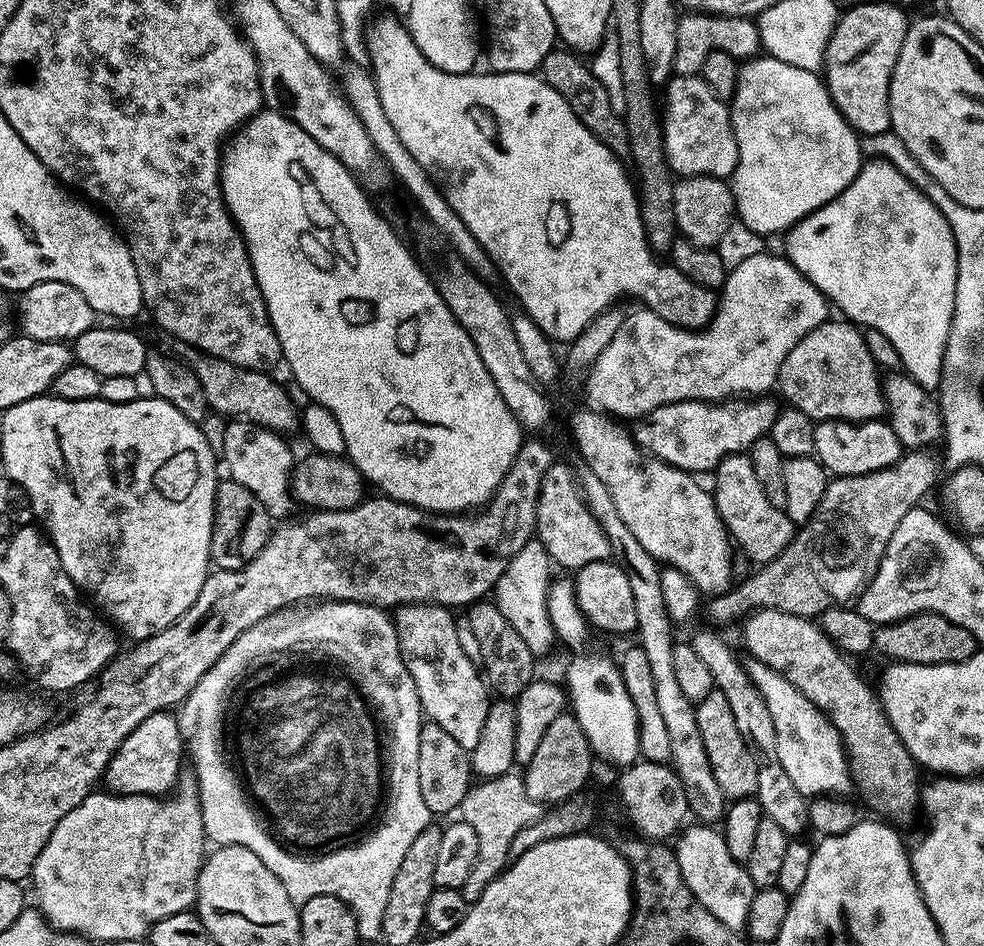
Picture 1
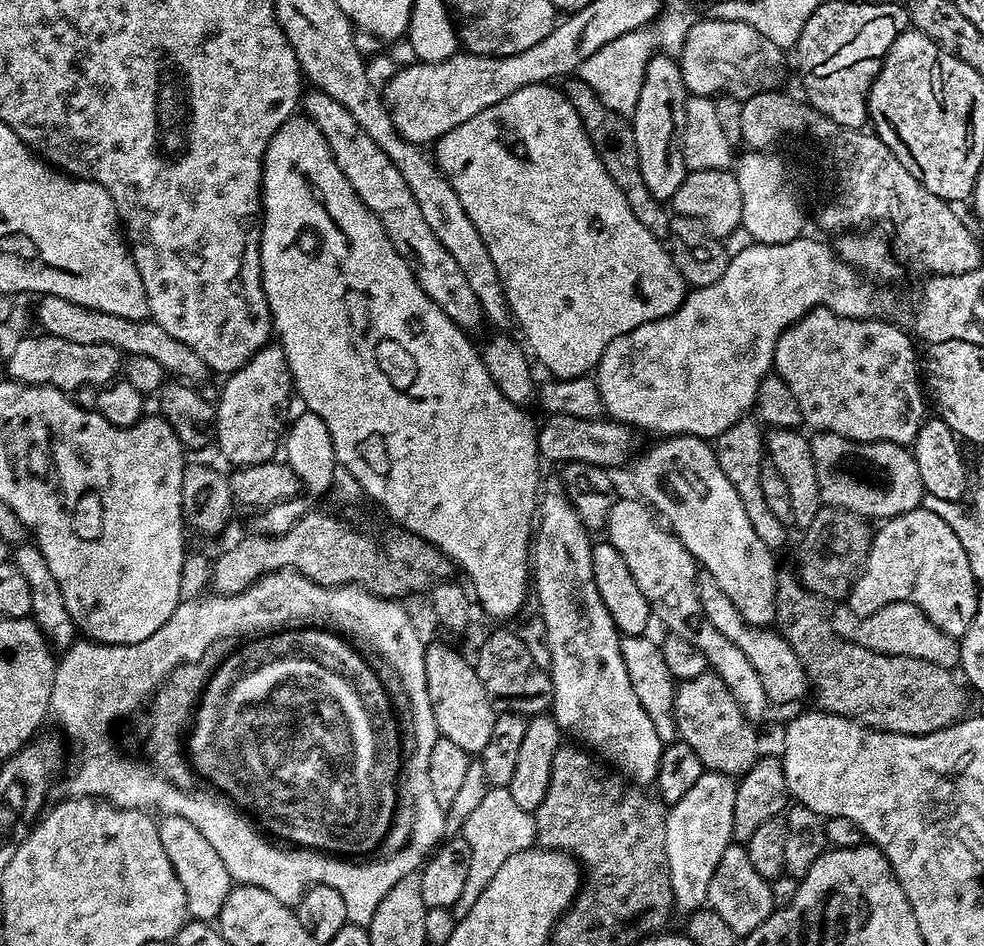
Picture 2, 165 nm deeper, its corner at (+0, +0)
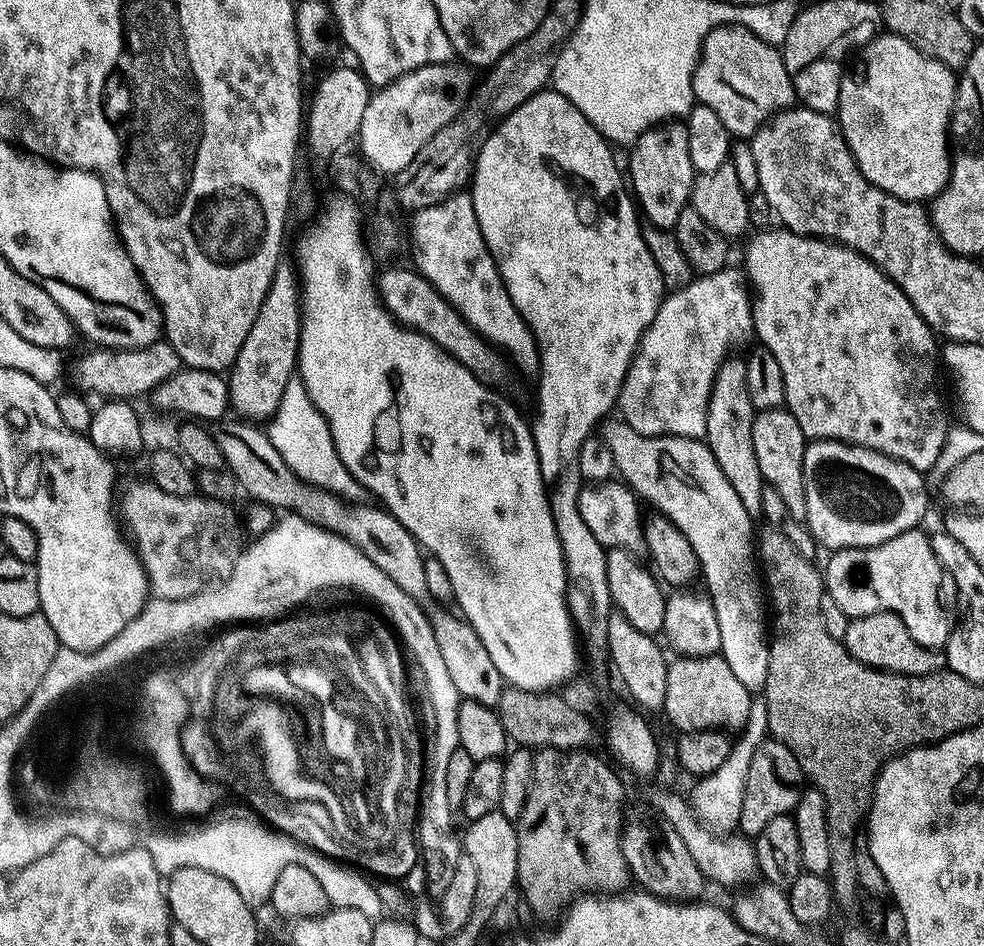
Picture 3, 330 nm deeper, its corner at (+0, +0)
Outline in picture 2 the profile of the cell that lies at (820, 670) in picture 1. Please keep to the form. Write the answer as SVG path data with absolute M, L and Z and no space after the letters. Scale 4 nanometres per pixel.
M701 571L697 575L696 585L698 586L698 598L702 602L702 610L706 610L706 618L710 618L710 623L725 638L730 638L730 642L734 642L734 646L738 646L738 650L742 650L742 654L746 654L746 658L750 658L750 663L758 673L758 679L766 689L769 705L792 704L795 700L802 699L804 695L809 695L810 685L806 670L802 666L798 654L794 654L790 642L786 642L786 638L780 635L779 631L765 630L763 627L747 624L742 618L742 614L738 614L734 602L730 602L730 598L726 598L726 590L722 590L722 586L718 586L718 582L714 582L714 578L709 572Z

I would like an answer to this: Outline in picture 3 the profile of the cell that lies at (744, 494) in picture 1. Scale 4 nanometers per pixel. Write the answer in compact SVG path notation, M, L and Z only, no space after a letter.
M729 355L722 362L714 378L714 386L706 414L706 434L703 439L714 454L714 462L722 466L722 474L734 486L742 506L746 506L748 515L756 518L762 510L762 490L765 483L762 470L758 470L758 457L754 455L754 418L756 407L750 402L750 390L746 390L746 359L739 355Z

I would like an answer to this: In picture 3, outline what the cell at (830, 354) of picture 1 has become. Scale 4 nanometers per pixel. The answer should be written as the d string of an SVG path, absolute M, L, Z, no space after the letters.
M783 226L764 228L761 232L753 231L744 244L744 266L746 279L752 289L752 331L755 339L770 354L782 369L782 379L786 382L787 410L798 418L798 426L802 426L802 434L809 441L841 440L843 444L857 444L870 450L878 450L895 460L906 462L921 474L931 473L934 462L938 462L938 454L942 454L942 446L946 442L946 434L950 427L948 412L940 401L940 392L936 389L936 364L938 368L938 343L932 327L914 310L910 298L900 287L887 276L879 266L870 262L861 252L853 248L845 248L831 240L822 240L819 236L799 236Z

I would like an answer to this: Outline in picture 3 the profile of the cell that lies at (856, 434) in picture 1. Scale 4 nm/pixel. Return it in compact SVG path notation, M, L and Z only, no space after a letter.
M814 440L805 443L804 457L802 458L802 474L806 482L806 527L821 549L873 548L898 534L902 534L906 530L917 527L921 523L919 520L928 512L928 488L924 485L925 477L921 472L914 470L906 462L890 458L878 450L870 450L857 444L843 444L841 440Z

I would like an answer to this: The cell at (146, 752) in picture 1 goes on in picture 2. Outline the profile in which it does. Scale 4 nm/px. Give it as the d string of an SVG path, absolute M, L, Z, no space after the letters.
M164 816L157 823L156 829L162 842L162 850L166 850L166 858L170 858L170 866L174 874L178 874L178 882L182 882L189 917L194 920L215 921L234 887L230 870L226 870L218 850L210 846L198 826L186 822L186 818L181 816Z

